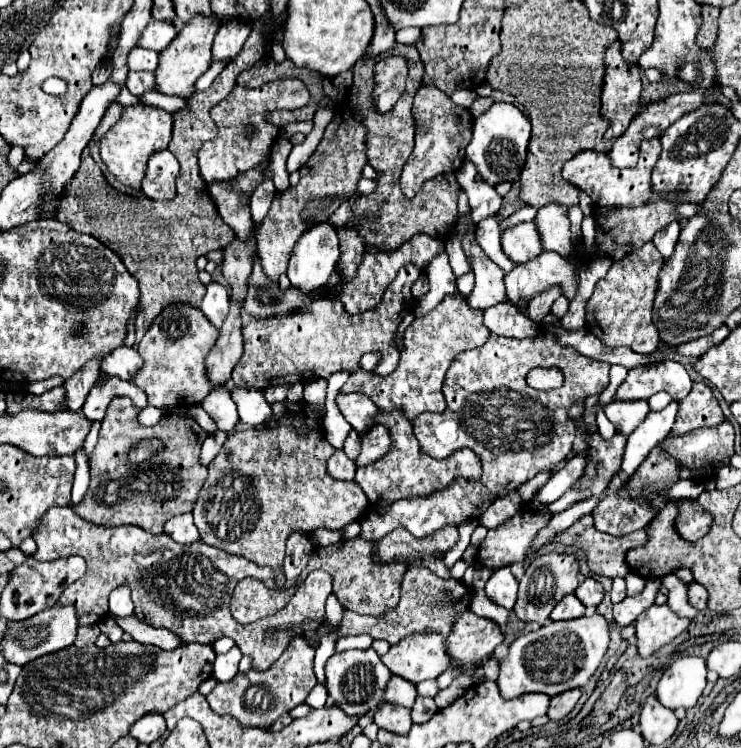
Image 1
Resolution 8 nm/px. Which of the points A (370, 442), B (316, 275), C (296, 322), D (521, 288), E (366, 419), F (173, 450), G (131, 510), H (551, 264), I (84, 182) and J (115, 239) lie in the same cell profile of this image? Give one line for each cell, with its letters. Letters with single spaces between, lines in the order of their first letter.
A
B
C
D H
E
F G
I J

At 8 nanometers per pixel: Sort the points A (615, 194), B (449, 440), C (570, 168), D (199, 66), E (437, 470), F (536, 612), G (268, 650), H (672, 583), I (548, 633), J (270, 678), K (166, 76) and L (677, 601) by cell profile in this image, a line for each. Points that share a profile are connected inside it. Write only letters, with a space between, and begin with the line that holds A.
A C
B
D K
E
F
G
H L
I
J

